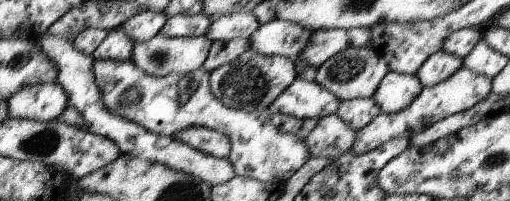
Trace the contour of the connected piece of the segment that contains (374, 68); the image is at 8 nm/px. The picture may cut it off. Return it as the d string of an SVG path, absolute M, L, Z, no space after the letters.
M349 46L318 65L314 80L339 101L351 101L355 98L371 98L387 72L385 61L379 59L371 49Z

